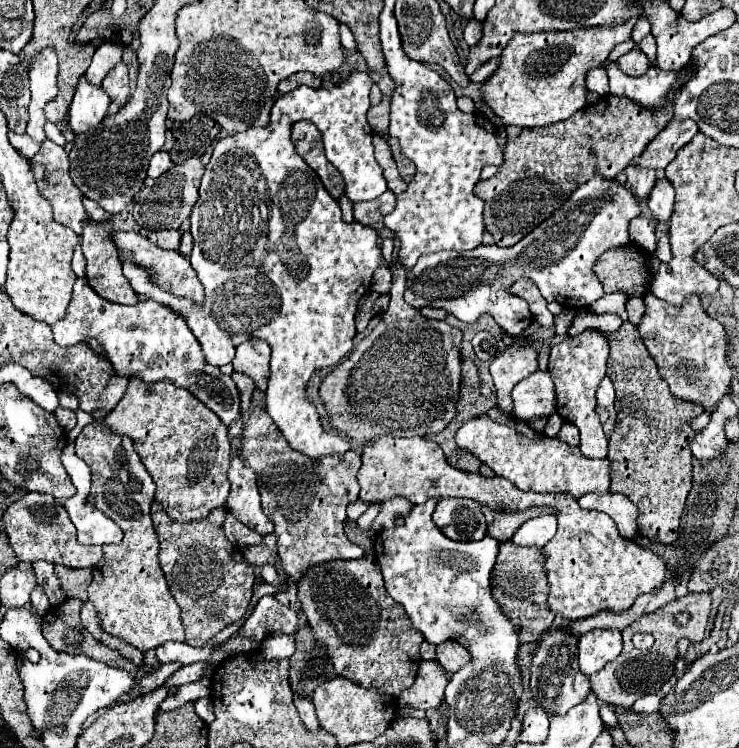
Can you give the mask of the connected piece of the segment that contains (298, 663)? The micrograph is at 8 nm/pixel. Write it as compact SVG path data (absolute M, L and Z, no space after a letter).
M309 625L297 629L295 639L297 639L297 651L289 659L291 665L289 683L293 693L311 697L311 693L319 685L323 685L323 681L335 677L335 669L331 657L327 655L327 649L313 637Z

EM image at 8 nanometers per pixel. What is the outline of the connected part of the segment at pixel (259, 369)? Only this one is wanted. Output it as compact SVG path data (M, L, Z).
M249 339L243 345L239 345L237 355L233 359L235 371L247 373L259 391L267 389L267 377L269 377L269 359L271 359L271 347L261 339Z

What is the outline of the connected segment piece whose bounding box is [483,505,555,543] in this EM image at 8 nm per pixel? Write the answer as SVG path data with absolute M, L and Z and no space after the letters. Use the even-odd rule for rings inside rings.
M483 505L483 515L487 519L489 525L489 535L495 537L497 541L509 541L513 537L513 533L521 527L523 521L531 519L531 517L539 517L539 515L555 515L555 509L547 509L547 507L531 507L525 511L503 511L503 509L491 509Z

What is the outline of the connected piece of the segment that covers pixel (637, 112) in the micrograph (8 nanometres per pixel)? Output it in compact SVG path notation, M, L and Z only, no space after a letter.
M673 91L663 109L647 109L629 97L603 95L565 121L547 127L523 129L517 139L507 139L499 171L475 185L475 195L485 201L485 225L499 247L511 247L559 209L569 193L595 175L615 179L627 165L641 157L649 141L673 117Z

